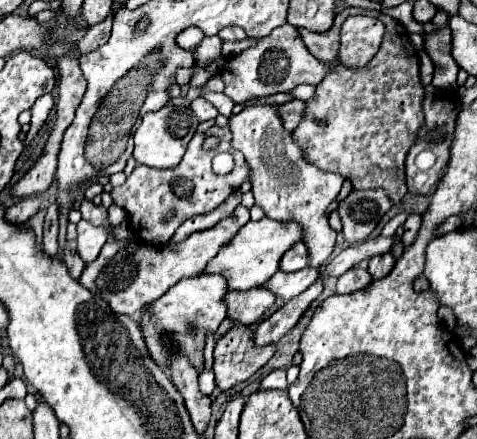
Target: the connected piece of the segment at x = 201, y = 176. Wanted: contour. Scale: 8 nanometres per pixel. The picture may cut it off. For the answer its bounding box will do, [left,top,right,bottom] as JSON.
[110,126,250,244]

